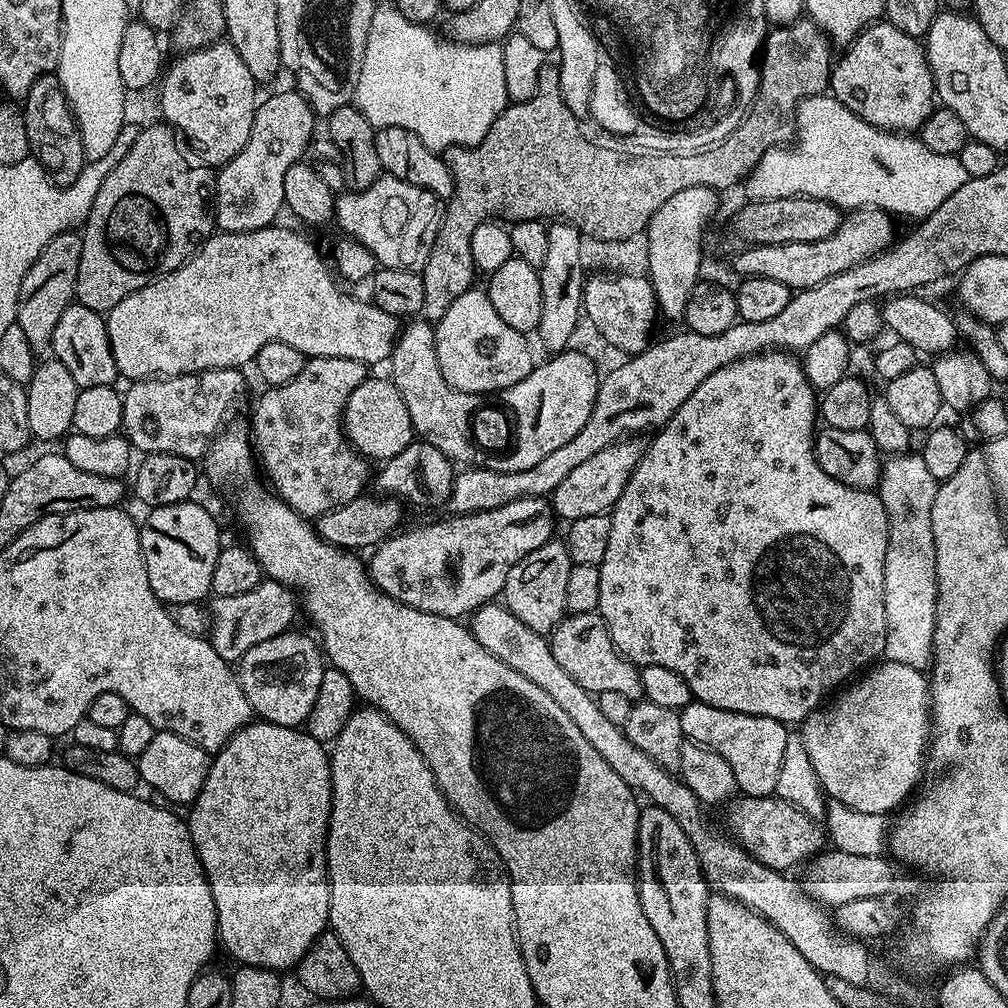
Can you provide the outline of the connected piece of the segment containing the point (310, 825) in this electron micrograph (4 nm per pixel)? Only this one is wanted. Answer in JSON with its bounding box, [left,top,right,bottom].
[186,719,332,974]

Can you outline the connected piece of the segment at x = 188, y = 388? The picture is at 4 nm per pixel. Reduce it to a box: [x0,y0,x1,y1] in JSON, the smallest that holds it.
[122,368,244,462]

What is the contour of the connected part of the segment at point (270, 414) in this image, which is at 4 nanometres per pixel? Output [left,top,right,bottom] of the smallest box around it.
[250,356,370,518]

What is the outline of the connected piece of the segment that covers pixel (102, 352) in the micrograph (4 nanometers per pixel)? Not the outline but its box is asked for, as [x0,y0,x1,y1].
[50,302,118,388]

